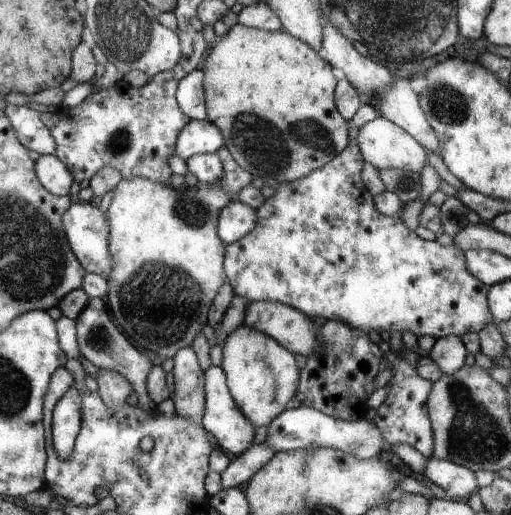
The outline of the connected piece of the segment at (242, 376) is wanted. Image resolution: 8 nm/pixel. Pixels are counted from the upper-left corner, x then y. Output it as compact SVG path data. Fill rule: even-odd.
M245 323L229 333L222 343L220 366L227 373L228 388L233 399L255 427L268 425L287 410L299 387L300 369L295 362L295 354L272 336Z

